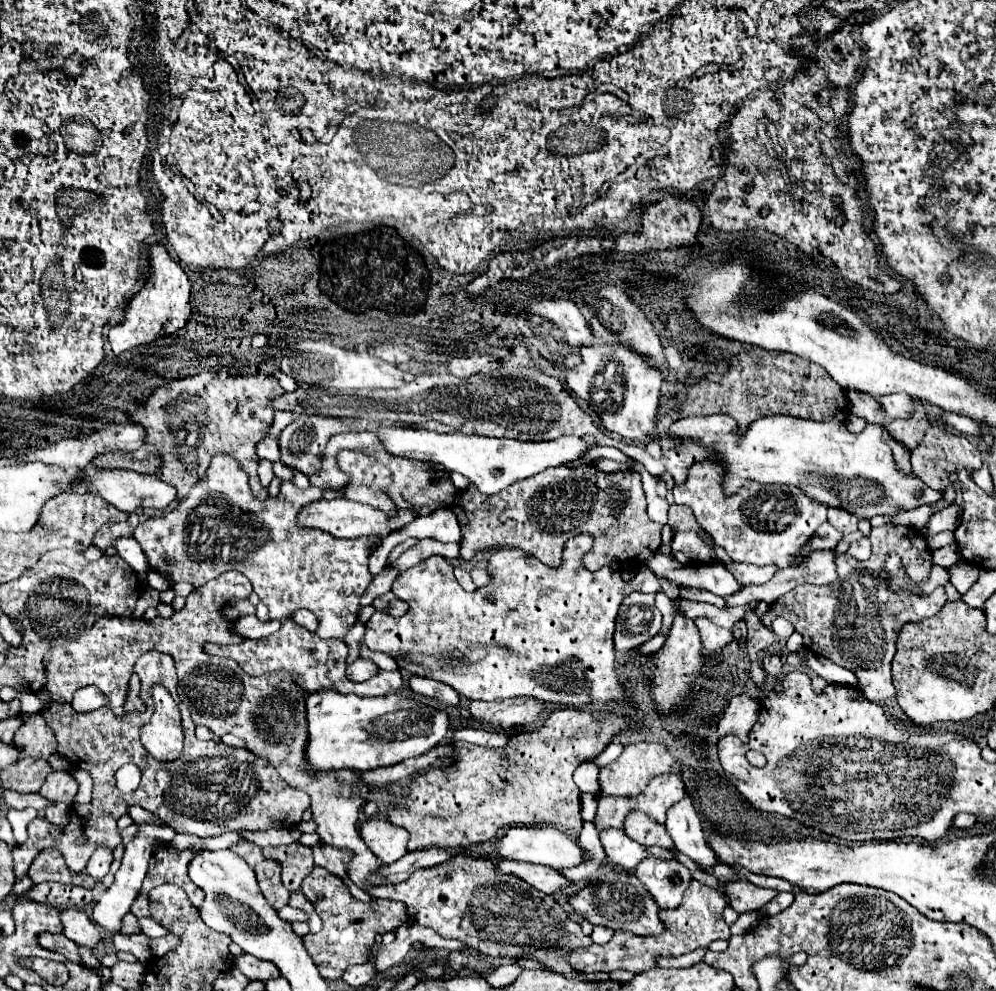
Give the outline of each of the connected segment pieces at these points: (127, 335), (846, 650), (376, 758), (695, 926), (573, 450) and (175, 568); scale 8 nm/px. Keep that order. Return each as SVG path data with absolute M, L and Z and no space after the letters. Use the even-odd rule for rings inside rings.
M152 245L150 249L150 267L152 275L148 283L140 289L140 293L128 303L126 309L126 321L114 329L110 329L110 343L114 355L122 355L124 351L138 347L138 345L148 345L154 339L158 339L160 331L164 329L166 335L176 333L186 325L190 319L192 307L190 307L190 279L182 271L182 267L168 255L166 247L162 245Z
M886 523L872 527L870 531L872 555L868 561L856 561L848 553L836 557L838 581L832 585L798 585L784 597L780 597L770 611L764 615L762 623L770 627L774 617L788 619L794 629L804 637L804 647L812 653L820 653L826 659L838 663L856 673L858 689L870 701L884 701L896 695L890 679L890 663L896 653L896 637L902 625L910 621L920 621L924 617L936 615L947 602L944 587L938 587L930 599L918 597L914 593L890 593L882 563L888 553L896 553L902 559L904 569L914 582L927 581L933 566L932 556L926 540L919 535L914 539L914 531L904 525ZM922 555L922 559L918 559Z
M318 689L306 699L308 711L308 763L318 771L328 769L352 769L352 771L370 771L386 765L396 765L408 757L418 757L436 747L446 739L450 721L444 709L436 709L432 703L414 701L402 695L380 695L380 697L358 697L354 693L338 693L332 689Z
M720 877L720 889L712 889L700 881L692 881L690 887L684 893L682 903L676 909L662 909L662 921L666 923L666 931L662 935L654 937L640 937L634 933L626 931L616 931L612 941L606 945L590 945L586 949L574 949L572 953L566 955L566 961L570 963L572 969L582 971L582 973L610 973L614 969L626 969L630 973L642 973L648 967L654 967L654 957L658 955L682 955L688 951L694 951L698 947L706 947L710 941L726 940L731 937L728 925L720 917L720 913L726 907L724 901L724 885L728 879Z
M412 425L402 427L402 429L378 427L378 429L374 429L374 435L380 439L382 447L390 455L440 463L448 471L462 473L484 495L500 493L502 489L510 487L512 483L532 477L548 467L558 467L558 465L566 465L570 461L578 461L592 447L598 445L598 443L590 445L584 439L574 437L574 435L558 437L554 441L534 443L534 441L516 441L516 439L490 439L490 437L462 435L462 433L438 433L438 431L430 431L424 427L412 427Z
M222 453L214 455L210 469L208 469L206 477L204 477L200 483L202 483L202 487L194 489L184 501L180 501L180 505L178 505L174 511L166 513L164 517L150 517L150 519L142 521L142 523L136 527L134 537L136 537L138 543L142 545L142 551L144 551L146 557L148 557L150 569L160 571L160 573L164 573L166 577L170 577L170 579L174 579L174 581L186 581L186 583L192 583L192 585L196 585L196 587L202 587L206 581L216 579L222 571L232 571L232 569L234 569L234 571L242 571L242 573L250 579L250 583L252 583L252 587L254 587L254 593L262 599L262 603L268 605L268 609L270 609L270 619L288 617L288 615L292 615L296 609L302 609L302 607L304 607L304 609L310 609L310 611L318 617L318 629L316 629L316 635L318 635L318 637L322 637L322 639L338 639L338 641L344 641L344 643L346 643L346 633L348 633L348 629L356 623L356 615L358 615L358 609L360 609L360 595L364 593L364 589L366 589L366 587L370 585L370 581L372 581L372 575L368 573L368 557L370 557L372 549L380 545L380 541L378 541L378 539L370 539L370 537L336 539L336 537L330 537L328 533L318 531L318 529L302 529L302 527L298 527L298 525L296 525L296 515L300 513L300 509L302 509L304 505L308 505L310 501L314 501L314 499L322 499L324 493L326 493L326 489L310 487L310 489L304 491L304 489L298 489L294 483L282 483L282 489L280 489L280 493L278 493L274 499L268 499L268 501L258 501L258 499L254 499L254 501L252 501L252 497L250 497L250 487L248 487L248 479L246 479L246 473L242 471L240 463L238 463L236 459L232 459L232 457L228 457L228 455L222 455Z

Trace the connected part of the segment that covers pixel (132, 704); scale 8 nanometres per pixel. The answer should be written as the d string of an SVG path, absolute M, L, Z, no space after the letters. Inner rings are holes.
M133 674L129 681L130 692L125 702L126 712L144 712L146 710L144 701L140 698L140 679L137 674Z

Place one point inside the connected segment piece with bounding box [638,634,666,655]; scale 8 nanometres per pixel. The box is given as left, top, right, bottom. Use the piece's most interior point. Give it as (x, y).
(652, 645)

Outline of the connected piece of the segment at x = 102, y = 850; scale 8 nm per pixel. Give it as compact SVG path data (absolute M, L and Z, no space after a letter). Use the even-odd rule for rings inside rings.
M98 845L96 851L92 853L88 865L86 865L86 871L88 871L94 879L100 881L100 879L108 873L110 863L112 863L112 851L110 851L108 847L104 847L104 845Z

